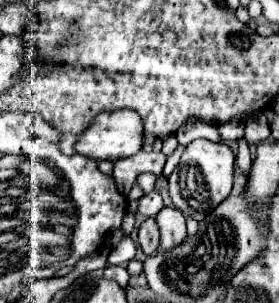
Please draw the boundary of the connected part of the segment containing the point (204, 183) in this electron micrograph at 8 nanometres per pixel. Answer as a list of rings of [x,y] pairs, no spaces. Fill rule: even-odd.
[[[208,139],[192,141],[182,153],[180,163],[170,175],[170,197],[174,205],[196,221],[204,221],[232,191],[234,179],[234,153],[226,143],[214,143]]]

